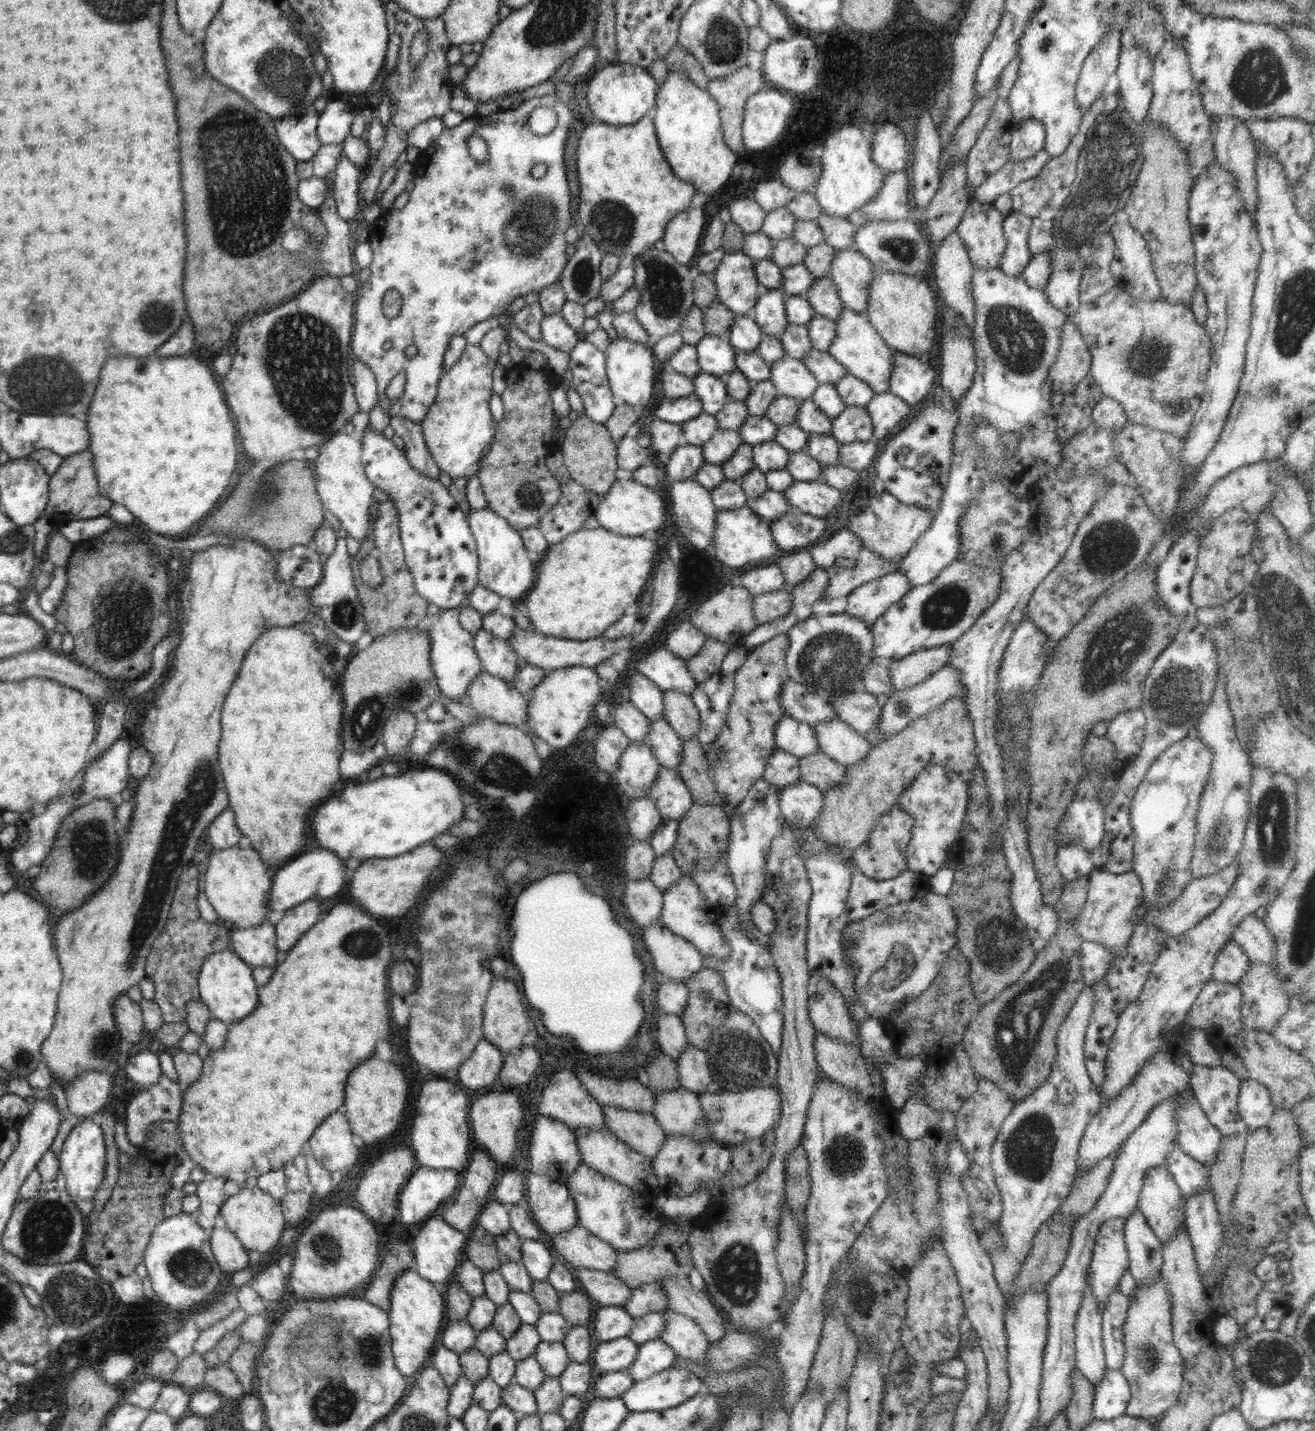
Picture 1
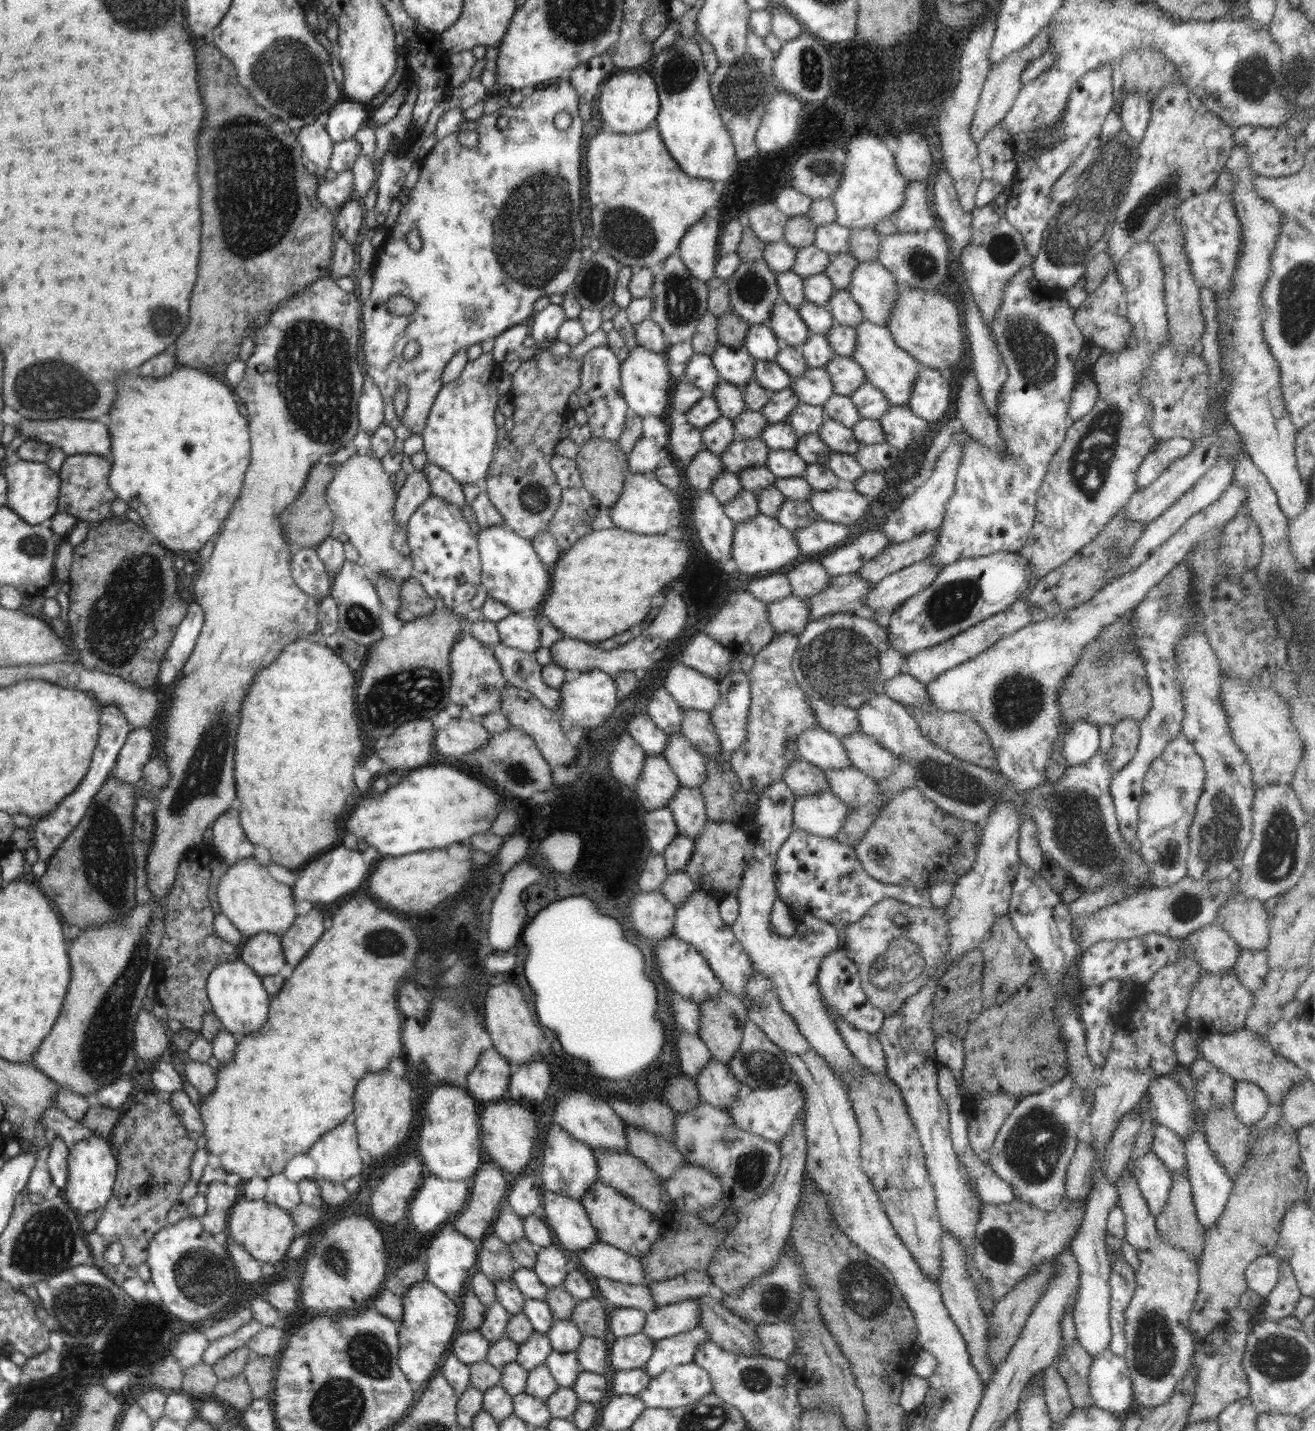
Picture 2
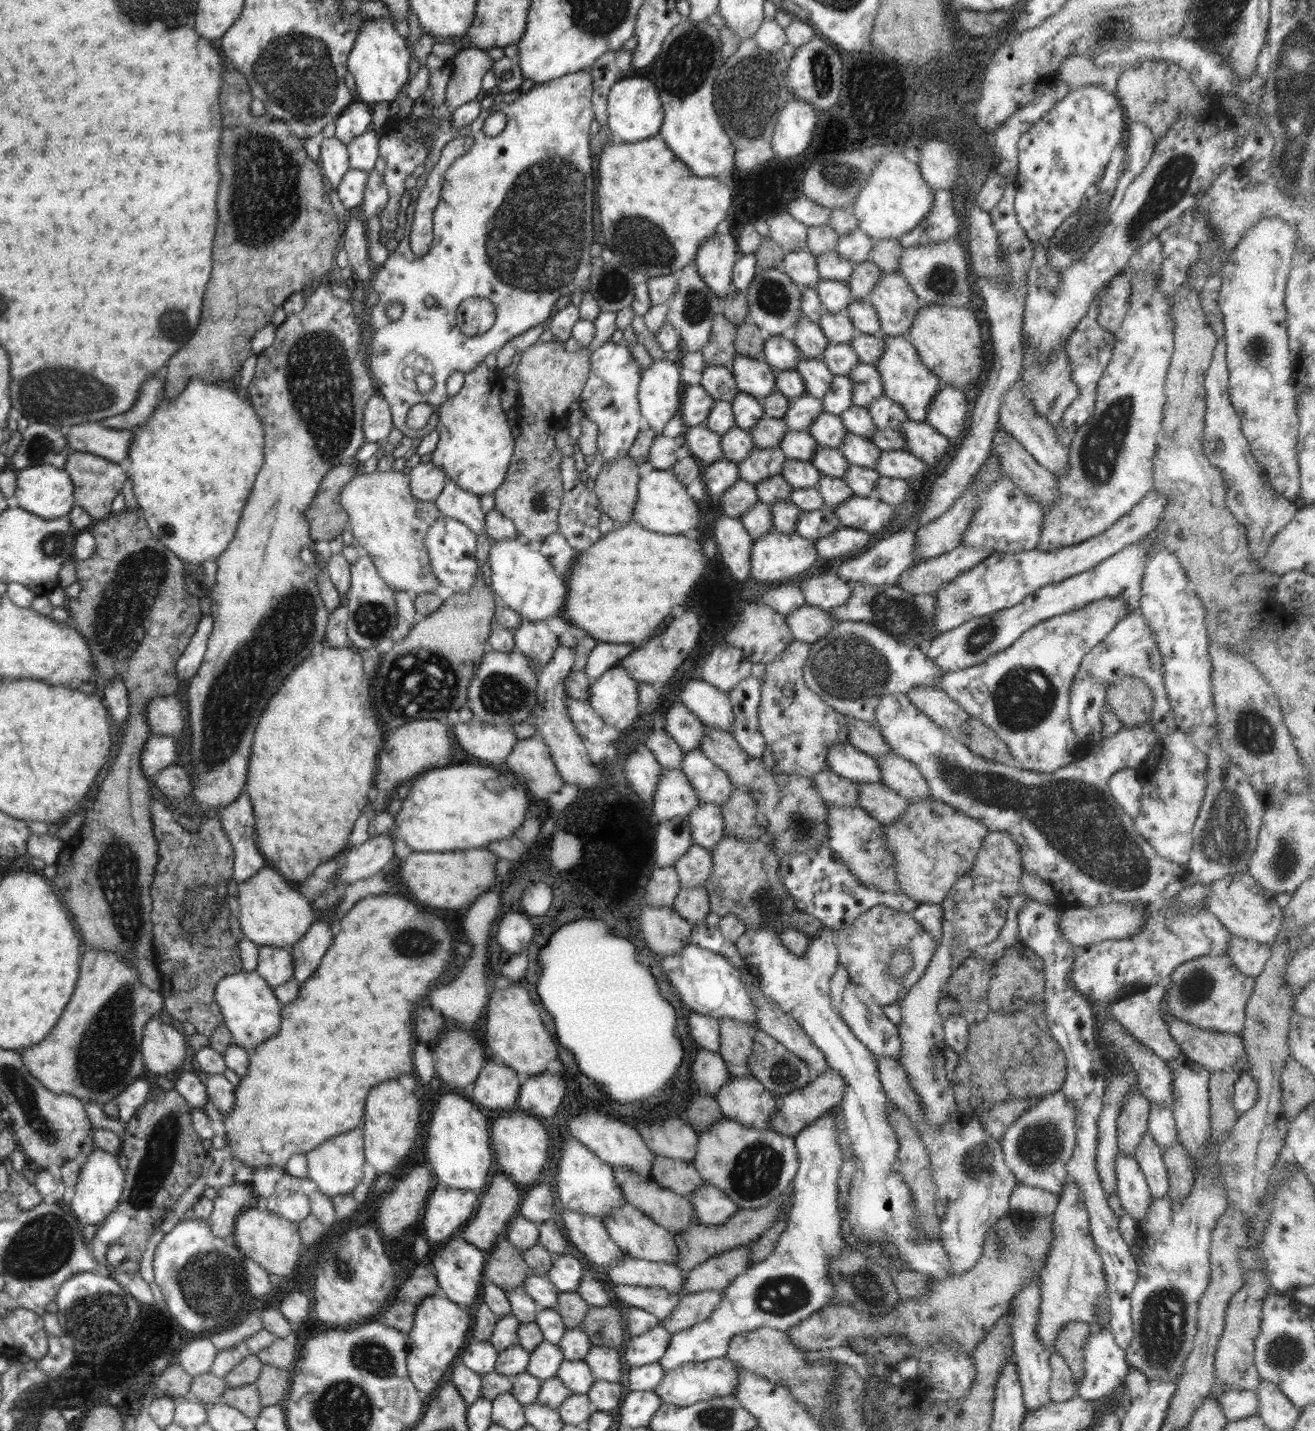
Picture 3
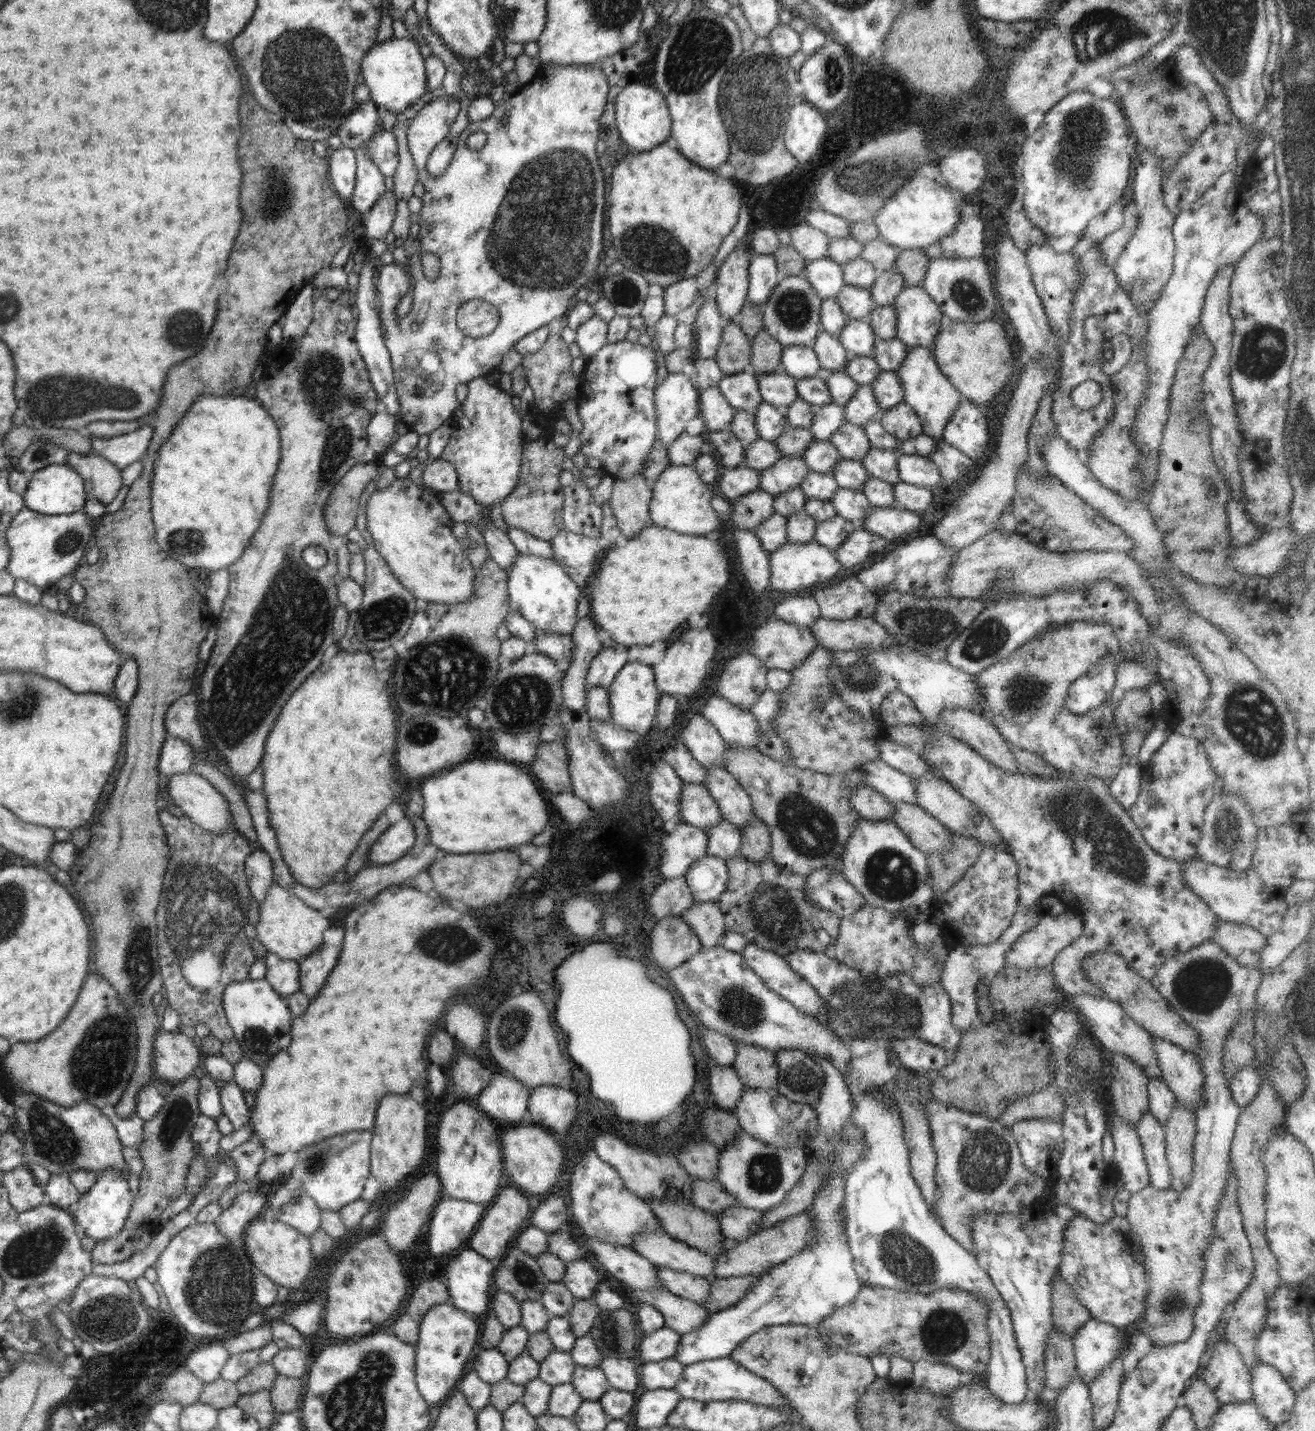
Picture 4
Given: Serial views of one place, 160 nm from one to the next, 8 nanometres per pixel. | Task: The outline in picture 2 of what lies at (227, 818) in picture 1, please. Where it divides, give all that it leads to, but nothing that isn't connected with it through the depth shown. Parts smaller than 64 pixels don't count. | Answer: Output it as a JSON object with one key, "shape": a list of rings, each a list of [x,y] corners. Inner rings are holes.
{"shape":[[[237,805],[224,811],[211,826],[212,844],[216,852],[230,865],[249,859],[254,854],[254,844],[246,838],[241,827]]]}

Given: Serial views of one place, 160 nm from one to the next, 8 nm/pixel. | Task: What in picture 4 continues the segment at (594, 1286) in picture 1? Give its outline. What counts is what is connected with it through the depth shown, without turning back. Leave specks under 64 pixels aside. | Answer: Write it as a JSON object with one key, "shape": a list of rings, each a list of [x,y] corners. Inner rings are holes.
{"shape":[[[666,1289],[633,1290],[640,1303],[657,1308],[663,1315],[665,1326],[681,1335],[693,1331],[709,1319],[709,1312],[697,1302],[676,1296]]]}

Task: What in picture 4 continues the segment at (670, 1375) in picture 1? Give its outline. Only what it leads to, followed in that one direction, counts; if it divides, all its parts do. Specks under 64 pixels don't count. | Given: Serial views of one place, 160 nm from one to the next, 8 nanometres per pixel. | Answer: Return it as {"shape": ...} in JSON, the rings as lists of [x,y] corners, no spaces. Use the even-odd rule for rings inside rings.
{"shape":[[[730,1357],[705,1360],[699,1363],[692,1363],[683,1368],[680,1380],[673,1386],[673,1389],[682,1399],[697,1401],[718,1401],[718,1400],[745,1400],[772,1408],[789,1406],[785,1396],[774,1388],[761,1376],[750,1372]]]}

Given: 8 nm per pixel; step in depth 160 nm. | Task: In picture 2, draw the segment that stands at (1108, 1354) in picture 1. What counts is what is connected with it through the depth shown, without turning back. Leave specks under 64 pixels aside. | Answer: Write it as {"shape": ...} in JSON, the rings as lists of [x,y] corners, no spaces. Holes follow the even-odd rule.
{"shape":[[[1111,1250],[1108,1254],[1111,1262],[1109,1323],[1112,1333],[1109,1350],[1116,1356],[1124,1356],[1127,1349],[1124,1332],[1125,1310],[1128,1308],[1136,1288],[1136,1272],[1133,1272],[1122,1253]]]}

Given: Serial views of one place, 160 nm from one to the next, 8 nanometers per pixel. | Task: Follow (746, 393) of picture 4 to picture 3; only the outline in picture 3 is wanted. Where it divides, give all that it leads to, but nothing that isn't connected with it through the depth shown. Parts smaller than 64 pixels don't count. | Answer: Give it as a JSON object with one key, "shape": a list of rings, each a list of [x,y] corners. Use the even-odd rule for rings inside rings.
{"shape":[[[709,365],[708,368],[704,368],[699,384],[715,400],[731,402],[740,393],[734,375],[721,365]]]}

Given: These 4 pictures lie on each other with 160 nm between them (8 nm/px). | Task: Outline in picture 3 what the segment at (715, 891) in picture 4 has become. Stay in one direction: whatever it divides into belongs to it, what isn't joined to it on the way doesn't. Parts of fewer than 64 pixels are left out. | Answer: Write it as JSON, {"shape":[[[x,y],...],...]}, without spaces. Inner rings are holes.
{"shape":[[[693,844],[688,852],[674,863],[676,874],[684,888],[703,887],[712,872],[710,849]]]}

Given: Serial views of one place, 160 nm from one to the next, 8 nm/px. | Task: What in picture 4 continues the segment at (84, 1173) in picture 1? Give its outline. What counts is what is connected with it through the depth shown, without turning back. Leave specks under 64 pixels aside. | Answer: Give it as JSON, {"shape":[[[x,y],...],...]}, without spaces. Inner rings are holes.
{"shape":[[[106,1169],[97,1174],[96,1184],[90,1192],[82,1194],[77,1203],[77,1210],[73,1214],[76,1227],[81,1235],[90,1236],[95,1241],[116,1236],[124,1226],[131,1209],[133,1194],[130,1191],[126,1177],[118,1169]]]}

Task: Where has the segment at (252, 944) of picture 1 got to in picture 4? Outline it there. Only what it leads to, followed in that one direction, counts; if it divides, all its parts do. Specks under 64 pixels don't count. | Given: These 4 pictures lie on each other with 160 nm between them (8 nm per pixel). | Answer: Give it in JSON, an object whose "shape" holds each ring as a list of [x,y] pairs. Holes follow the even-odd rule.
{"shape":[[[267,951],[263,961],[267,971],[265,979],[282,997],[299,991],[299,963],[295,960],[284,960],[273,952]]]}

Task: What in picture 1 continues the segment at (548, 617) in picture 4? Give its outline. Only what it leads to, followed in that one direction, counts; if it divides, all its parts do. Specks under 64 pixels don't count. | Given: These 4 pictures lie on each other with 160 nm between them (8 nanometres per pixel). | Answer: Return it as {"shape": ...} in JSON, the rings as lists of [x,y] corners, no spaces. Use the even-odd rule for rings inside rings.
{"shape":[[[490,507],[480,510],[471,508],[467,519],[475,538],[479,558],[477,577],[479,584],[489,588],[501,597],[510,598],[515,603],[522,601],[525,594],[533,587],[537,571],[536,560],[533,556],[527,555],[520,533]]]}

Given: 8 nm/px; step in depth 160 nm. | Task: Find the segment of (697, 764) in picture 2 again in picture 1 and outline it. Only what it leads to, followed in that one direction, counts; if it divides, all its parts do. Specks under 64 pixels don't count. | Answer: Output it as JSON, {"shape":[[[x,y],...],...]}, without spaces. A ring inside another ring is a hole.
{"shape":[[[665,719],[651,720],[650,730],[643,740],[662,767],[676,769],[683,755],[683,740]]]}

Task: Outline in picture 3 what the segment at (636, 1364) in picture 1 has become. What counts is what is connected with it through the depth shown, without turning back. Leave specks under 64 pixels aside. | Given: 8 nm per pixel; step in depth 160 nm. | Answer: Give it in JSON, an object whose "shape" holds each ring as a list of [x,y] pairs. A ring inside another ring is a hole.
{"shape":[[[828,1110],[828,1113],[814,1120],[814,1123],[806,1125],[795,1137],[800,1166],[796,1176],[791,1180],[794,1200],[787,1214],[786,1228],[782,1231],[774,1250],[764,1260],[754,1263],[752,1268],[738,1274],[730,1282],[729,1286],[723,1290],[722,1300],[706,1320],[690,1328],[684,1328],[670,1337],[666,1352],[657,1362],[663,1370],[669,1371],[678,1368],[681,1364],[694,1361],[701,1363],[705,1360],[726,1357],[728,1345],[734,1335],[762,1327],[785,1331],[791,1326],[796,1326],[817,1310],[830,1305],[829,1300],[834,1294],[834,1281],[830,1277],[829,1262],[848,1245],[841,1233],[842,1213],[839,1208],[838,1177],[840,1166],[844,1162],[844,1153],[842,1153],[842,1147],[838,1145],[838,1139],[840,1139],[840,1133],[838,1133],[834,1110]]]}

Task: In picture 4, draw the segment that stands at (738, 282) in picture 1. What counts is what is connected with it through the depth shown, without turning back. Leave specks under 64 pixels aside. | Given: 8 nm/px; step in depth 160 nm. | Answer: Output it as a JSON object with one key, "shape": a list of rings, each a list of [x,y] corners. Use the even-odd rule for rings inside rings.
{"shape":[[[787,276],[779,280],[777,285],[770,300],[762,307],[764,330],[783,345],[813,346],[815,336],[822,331],[819,324],[820,306],[824,300],[818,297],[818,293],[804,276]]]}

